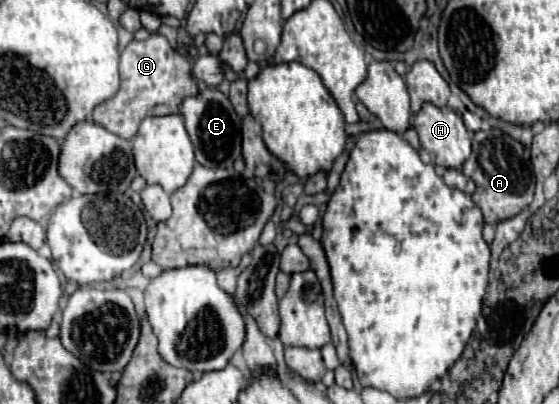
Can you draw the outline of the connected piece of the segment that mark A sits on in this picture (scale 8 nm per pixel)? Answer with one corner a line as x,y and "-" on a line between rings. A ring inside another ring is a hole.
498,128
480,130
474,134
472,154
464,162
462,172
476,182
476,192
472,194
472,200
480,206
484,220
490,224
516,216
532,202
536,178
532,172
528,150
518,140
512,140

